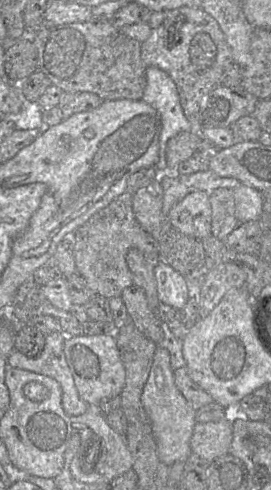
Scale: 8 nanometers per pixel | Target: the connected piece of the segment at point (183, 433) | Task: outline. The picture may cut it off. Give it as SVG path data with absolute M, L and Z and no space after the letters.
M159 346L143 390L142 404L151 422L159 459L167 465L186 461L192 454L190 441L194 426L197 423L197 410L185 399L175 384L169 351Z

